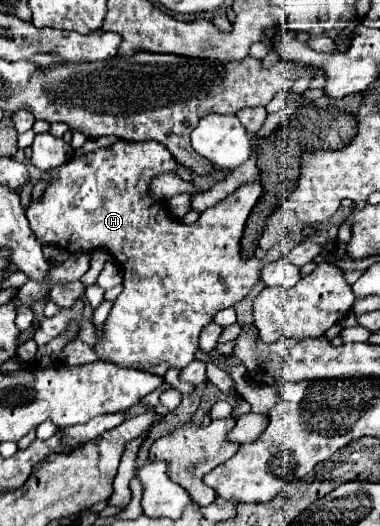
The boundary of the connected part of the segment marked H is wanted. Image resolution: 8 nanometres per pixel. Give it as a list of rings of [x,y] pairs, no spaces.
[[[119,140],[109,148],[99,148],[55,168],[55,180],[47,186],[45,194],[27,208],[27,220],[41,244],[57,246],[69,254],[103,248],[113,254],[115,262],[123,269],[123,292],[117,296],[113,310],[105,320],[103,340],[95,346],[103,360],[111,360],[119,366],[131,366],[135,362],[157,366],[161,362],[169,362],[169,366],[185,368],[195,360],[203,326],[207,326],[219,310],[243,300],[259,280],[265,266],[265,262],[257,258],[243,260],[239,250],[245,222],[261,198],[263,186],[259,182],[245,184],[237,188],[235,194],[203,211],[195,224],[183,224],[169,214],[163,202],[155,202],[149,192],[153,178],[161,172],[175,170],[177,162],[159,142]]]

